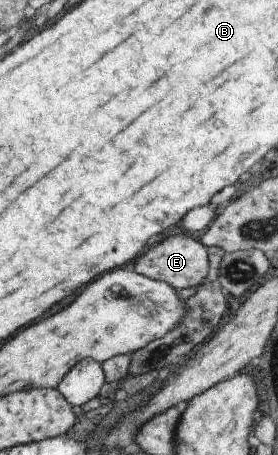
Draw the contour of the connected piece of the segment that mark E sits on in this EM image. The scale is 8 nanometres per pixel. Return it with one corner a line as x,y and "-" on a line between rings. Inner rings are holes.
182,234
162,240
160,244
152,246
150,250
146,250
142,256
134,260
134,272
153,281
166,283
175,291
196,287
205,280
207,268
207,248
199,240
194,240
190,235
182,236

